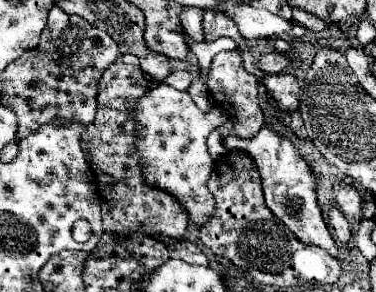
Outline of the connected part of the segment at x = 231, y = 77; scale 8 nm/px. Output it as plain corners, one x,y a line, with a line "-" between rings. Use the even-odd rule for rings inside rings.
238,50
218,52
212,60
212,68
208,74
208,92
220,110
226,110
234,122
236,134
240,138
252,138
264,124
264,116
258,106
258,78
244,70
242,54

